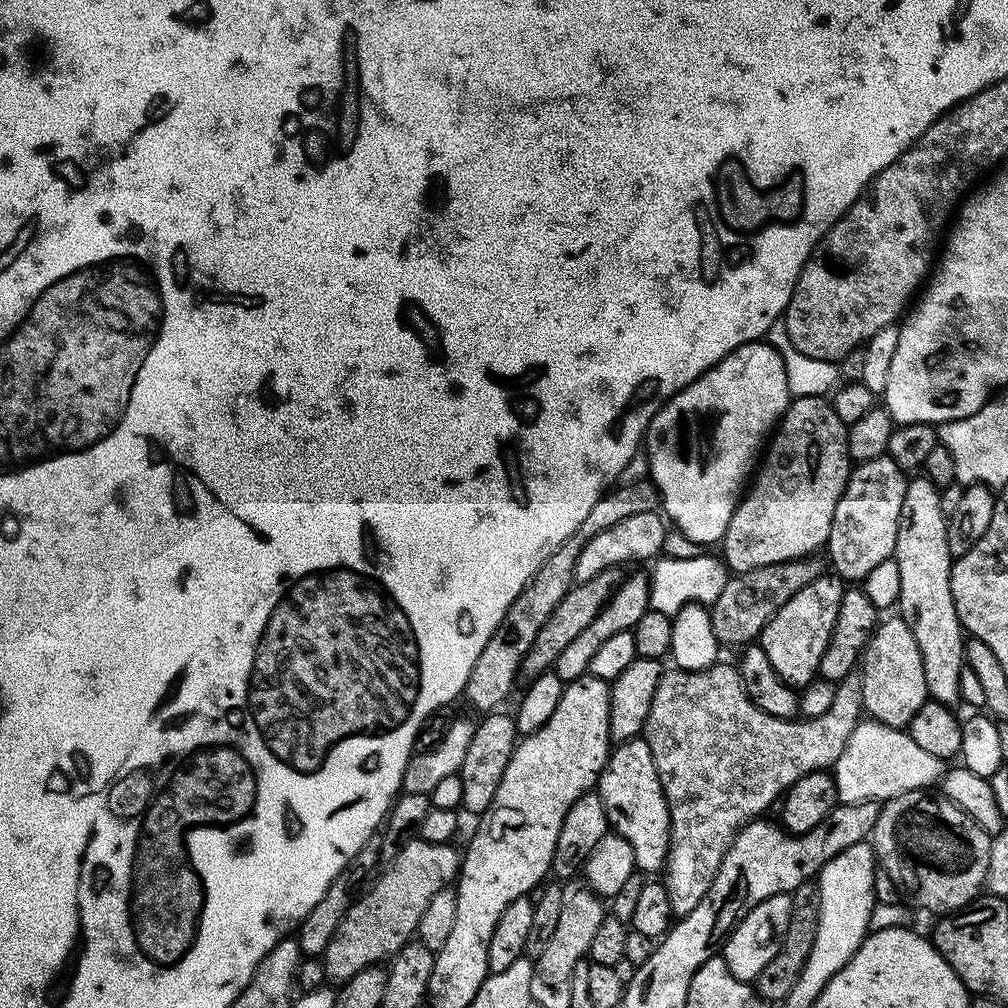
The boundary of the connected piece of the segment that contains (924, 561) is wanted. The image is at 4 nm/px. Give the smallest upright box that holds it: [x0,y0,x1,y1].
[894,474,966,706]

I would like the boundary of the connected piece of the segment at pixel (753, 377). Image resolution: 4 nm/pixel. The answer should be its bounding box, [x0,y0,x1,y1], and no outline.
[646,342,790,545]

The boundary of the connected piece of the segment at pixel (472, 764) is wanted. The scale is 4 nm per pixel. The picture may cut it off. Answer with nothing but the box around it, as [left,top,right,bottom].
[458,710,518,818]

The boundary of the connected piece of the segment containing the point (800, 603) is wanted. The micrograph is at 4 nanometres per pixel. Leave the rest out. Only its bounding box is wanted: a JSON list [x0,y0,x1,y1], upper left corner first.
[758,574,845,686]

